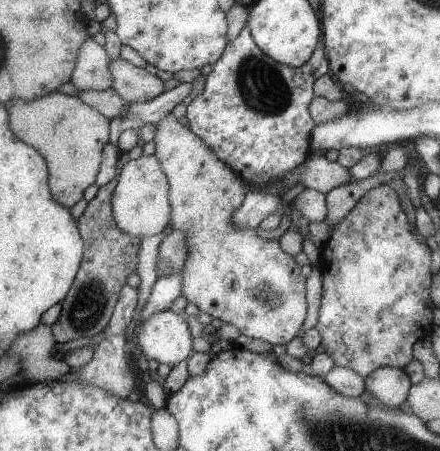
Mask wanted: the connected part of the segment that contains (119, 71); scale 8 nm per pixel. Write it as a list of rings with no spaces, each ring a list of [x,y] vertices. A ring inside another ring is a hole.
[[[110,58],[108,68],[112,74],[112,88],[129,104],[148,102],[166,91],[165,82],[157,75],[149,74],[123,58]]]

